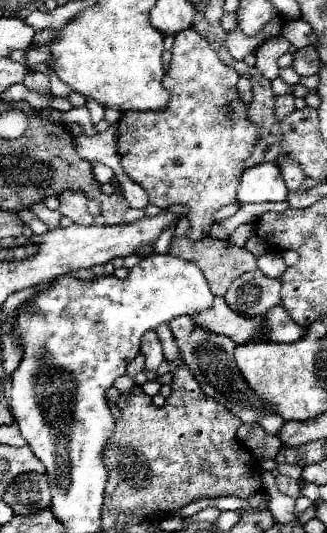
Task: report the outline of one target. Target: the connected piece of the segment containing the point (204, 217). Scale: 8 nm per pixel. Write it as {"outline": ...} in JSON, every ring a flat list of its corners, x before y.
{"outline":[[184,29,180,33,176,33,174,37,174,47,172,47,172,59,170,59,170,67,164,75,164,89,170,91,170,101,164,109,160,111,124,111,120,113,120,119,118,119,118,155,120,155,120,163,124,167,124,173,138,185,142,185,150,197,150,203,154,203,156,207,172,207,172,205,182,205,186,207,186,219,190,221,190,229,186,233,188,239,202,239,204,235,210,233,212,225,214,225,214,213,224,207,224,205,230,205,230,203,236,203,236,193,238,193,238,185,240,185,240,177,242,177,242,171,244,171,244,163,246,159,252,155,256,143,258,143,258,127,256,123,252,123,248,119,248,107,242,103,240,95,238,95,238,89,236,89,236,83,238,83,238,73,224,65,218,57,218,51,212,49,212,45,206,41,204,35,200,35,198,31,192,31,192,29]]}

